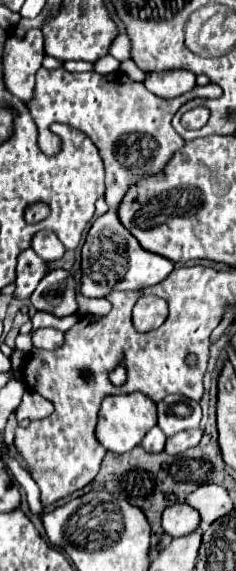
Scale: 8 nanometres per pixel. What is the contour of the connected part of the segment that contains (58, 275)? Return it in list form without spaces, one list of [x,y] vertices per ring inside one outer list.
[[[56,268],[40,280],[30,302],[36,310],[54,314],[56,318],[64,318],[64,316],[76,314],[78,310],[76,288],[78,284],[74,276],[68,270]]]

